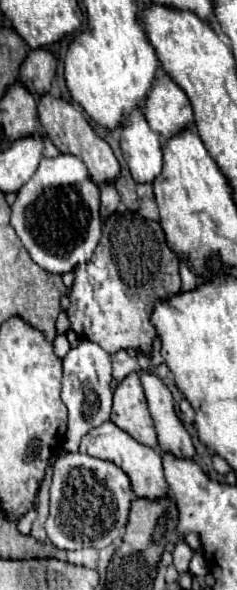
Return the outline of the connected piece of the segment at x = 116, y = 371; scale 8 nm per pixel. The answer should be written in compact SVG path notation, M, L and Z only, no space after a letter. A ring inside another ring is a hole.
M121 350L113 356L113 380L121 382L131 372L137 372L137 368L139 368L137 358L133 358L127 350Z

